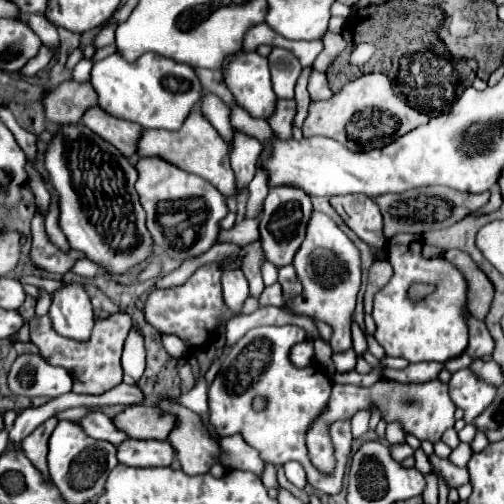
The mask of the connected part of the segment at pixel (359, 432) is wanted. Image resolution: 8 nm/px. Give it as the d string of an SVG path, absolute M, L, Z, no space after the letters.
M358 411L358 415L352 417L352 437L358 439L368 431L368 421L370 421L370 413L368 411Z

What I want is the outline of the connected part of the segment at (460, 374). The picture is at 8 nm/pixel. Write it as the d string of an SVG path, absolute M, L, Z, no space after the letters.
M460 369L452 375L450 383L450 399L456 407L464 411L464 421L472 423L494 399L496 387L482 377L474 375L472 369Z

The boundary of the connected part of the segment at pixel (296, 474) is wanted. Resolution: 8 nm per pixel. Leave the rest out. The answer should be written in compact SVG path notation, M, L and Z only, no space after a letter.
M296 461L286 463L284 465L284 473L286 473L286 477L288 477L290 483L294 483L300 489L304 489L304 485L306 485L306 473L304 473L304 469L302 469L300 463L296 463Z

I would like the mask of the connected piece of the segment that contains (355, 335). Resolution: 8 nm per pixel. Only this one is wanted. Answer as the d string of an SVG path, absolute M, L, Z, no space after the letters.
M352 320L350 331L352 331L352 341L354 341L354 351L360 355L366 351L366 337L364 331L360 329L355 320Z

